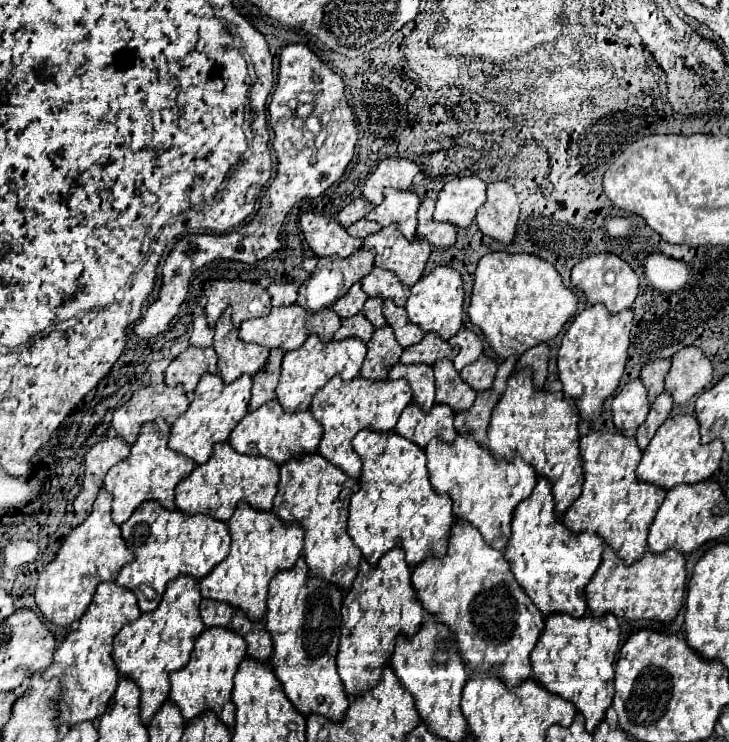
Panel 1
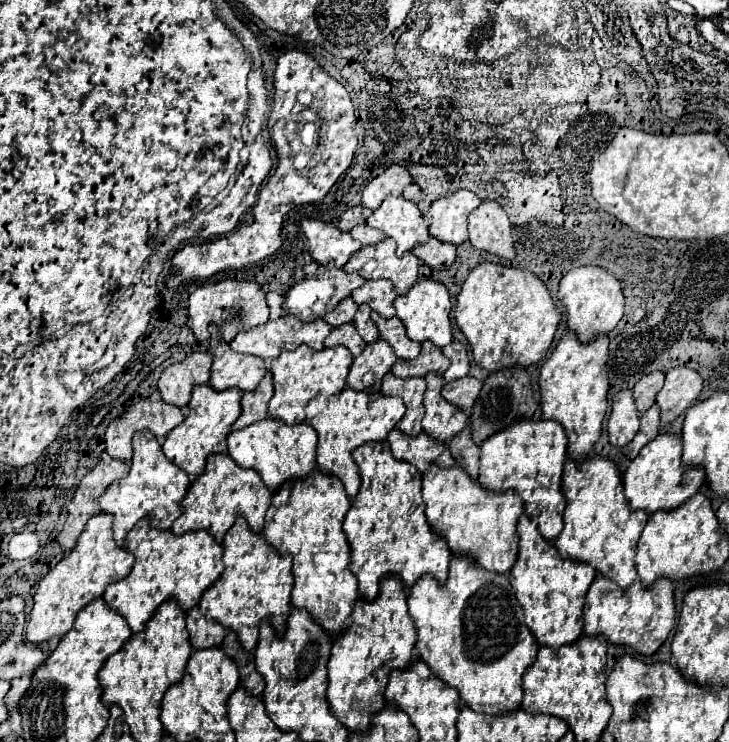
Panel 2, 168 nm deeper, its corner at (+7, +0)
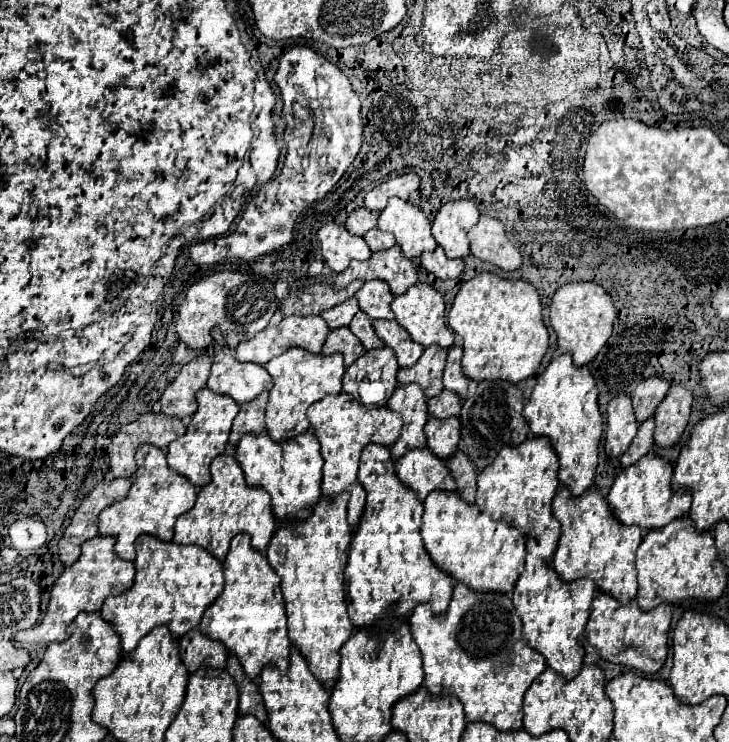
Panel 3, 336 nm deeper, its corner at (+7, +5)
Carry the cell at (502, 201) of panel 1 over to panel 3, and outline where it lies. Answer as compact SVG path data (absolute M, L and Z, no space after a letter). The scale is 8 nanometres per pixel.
M481 215L479 223L469 231L471 255L497 265L503 271L515 271L521 267L521 253L509 243L503 223L495 217Z

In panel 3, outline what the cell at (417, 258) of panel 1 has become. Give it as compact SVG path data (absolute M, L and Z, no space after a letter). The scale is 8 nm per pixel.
M397 245L393 249L387 249L385 253L373 253L369 261L351 261L349 269L341 275L335 277L333 287L343 289L351 281L361 279L361 281L371 281L371 279L381 279L389 283L393 295L405 293L411 285L417 283L417 269L411 259L407 259Z

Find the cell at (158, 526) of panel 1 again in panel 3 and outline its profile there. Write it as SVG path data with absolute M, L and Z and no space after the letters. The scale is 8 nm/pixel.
M141 535L137 539L135 583L127 593L109 597L101 607L101 617L109 621L121 637L121 657L131 653L135 645L159 625L169 627L175 639L189 633L199 625L205 609L221 595L223 589L223 563L195 545L175 545L157 541L155 537Z

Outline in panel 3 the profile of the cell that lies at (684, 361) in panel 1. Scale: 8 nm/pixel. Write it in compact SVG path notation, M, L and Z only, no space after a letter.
M673 385L655 413L655 443L673 447L679 443L691 415L691 393L681 385Z

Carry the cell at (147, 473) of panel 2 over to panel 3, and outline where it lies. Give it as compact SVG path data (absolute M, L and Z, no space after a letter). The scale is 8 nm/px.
M143 445L137 451L135 459L137 459L137 473L131 479L127 499L119 501L117 505L111 505L99 517L99 533L103 537L115 537L113 551L125 561L135 559L135 539L139 535L153 535L161 541L171 541L175 521L183 513L191 511L197 499L195 485L191 485L189 479L181 477L179 473L167 467L163 451L153 449L153 445Z

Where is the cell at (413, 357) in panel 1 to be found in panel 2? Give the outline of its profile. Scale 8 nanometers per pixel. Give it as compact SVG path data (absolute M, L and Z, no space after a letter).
M427 340L421 344L421 354L417 358L397 360L391 372L399 374L401 378L409 378L409 376L425 376L427 372L443 374L447 368L449 368L449 358L441 352L439 346Z

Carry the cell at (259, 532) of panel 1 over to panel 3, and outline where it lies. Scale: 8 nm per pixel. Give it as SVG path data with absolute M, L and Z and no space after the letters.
M237 535L231 541L231 549L223 563L225 573L225 589L217 597L217 601L205 611L199 631L225 645L225 649L235 655L249 679L259 679L261 671L267 665L277 667L281 673L289 669L289 651L291 643L287 637L287 615L285 601L279 589L281 579L267 563L263 553L257 553L249 537Z

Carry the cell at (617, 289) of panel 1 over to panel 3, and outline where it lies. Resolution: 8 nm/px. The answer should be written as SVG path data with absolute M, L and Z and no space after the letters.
M569 283L555 293L551 301L549 317L551 317L551 327L555 329L557 335L557 351L571 353L573 363L581 367L581 365L589 365L595 359L595 355L601 351L601 347L607 343L613 329L615 309L613 309L613 301L609 301L609 293L605 293L605 289L601 289L599 285Z

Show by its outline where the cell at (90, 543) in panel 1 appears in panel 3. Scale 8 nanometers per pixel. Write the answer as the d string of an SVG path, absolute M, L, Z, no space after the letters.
M93 537L85 541L81 557L75 565L67 567L63 575L57 579L57 583L51 589L51 601L47 605L47 611L41 619L41 623L33 625L27 631L21 631L17 635L23 643L61 643L67 639L67 627L73 623L73 619L81 611L99 611L103 601L111 595L121 595L133 585L135 577L135 565L131 561L123 561L113 553L113 537Z

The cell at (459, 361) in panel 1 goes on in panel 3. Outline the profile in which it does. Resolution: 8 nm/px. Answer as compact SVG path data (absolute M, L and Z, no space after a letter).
M451 347L451 349L449 349L447 365L445 365L445 371L443 371L443 385L445 385L445 389L457 393L461 401L465 401L469 381L467 381L467 377L463 377L463 373L461 373L461 353L463 353L463 351L461 351L459 347Z

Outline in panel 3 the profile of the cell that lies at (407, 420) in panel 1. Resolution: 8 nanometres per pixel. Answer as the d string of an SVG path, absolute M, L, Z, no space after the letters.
M429 447L413 449L405 453L397 463L395 471L399 481L417 493L417 499L425 501L431 491L455 491L457 485L439 457L435 457Z

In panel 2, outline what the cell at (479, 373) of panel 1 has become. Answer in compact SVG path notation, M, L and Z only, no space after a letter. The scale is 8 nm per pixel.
M465 376L465 378L453 380L453 382L445 382L441 394L445 396L447 402L467 410L475 404L477 394L481 392L481 388L483 388L483 380L473 378L473 376Z

